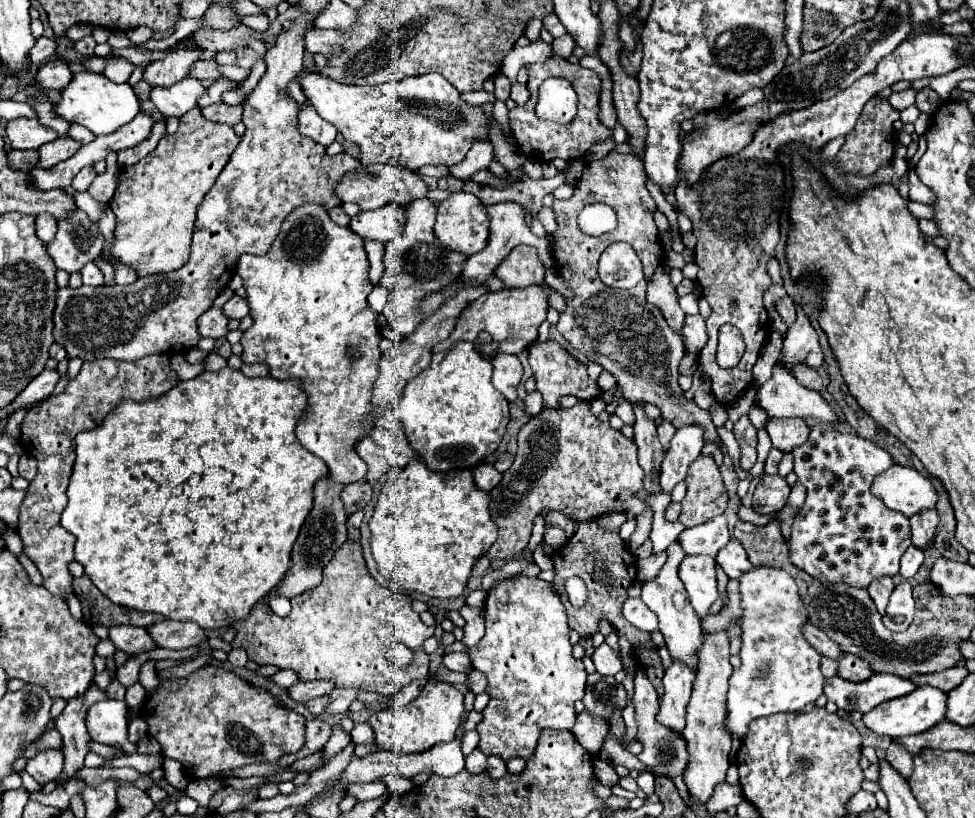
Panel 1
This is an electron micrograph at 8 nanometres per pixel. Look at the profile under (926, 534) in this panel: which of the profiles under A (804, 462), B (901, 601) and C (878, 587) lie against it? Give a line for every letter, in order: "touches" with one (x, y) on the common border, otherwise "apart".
A: touches (910, 531)
B: apart
C: apart

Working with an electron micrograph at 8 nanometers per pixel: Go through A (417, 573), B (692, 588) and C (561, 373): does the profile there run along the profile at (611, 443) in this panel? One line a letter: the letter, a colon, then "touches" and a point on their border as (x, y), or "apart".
A: touches (495, 523)
B: apart
C: touches (551, 408)

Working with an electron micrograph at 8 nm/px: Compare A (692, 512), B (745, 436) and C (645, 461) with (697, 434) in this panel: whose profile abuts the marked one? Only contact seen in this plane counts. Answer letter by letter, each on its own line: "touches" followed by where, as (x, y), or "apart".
A: touches (689, 465)
B: apart
C: touches (659, 471)

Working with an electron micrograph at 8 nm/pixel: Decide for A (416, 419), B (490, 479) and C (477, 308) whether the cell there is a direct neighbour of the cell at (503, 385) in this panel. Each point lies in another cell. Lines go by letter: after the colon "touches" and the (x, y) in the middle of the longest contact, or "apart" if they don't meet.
A: touches (493, 384)
B: apart
C: touches (502, 352)

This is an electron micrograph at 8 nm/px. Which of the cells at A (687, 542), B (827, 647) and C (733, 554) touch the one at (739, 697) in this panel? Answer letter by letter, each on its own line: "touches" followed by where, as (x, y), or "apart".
A: apart
B: touches (808, 641)
C: touches (745, 571)

